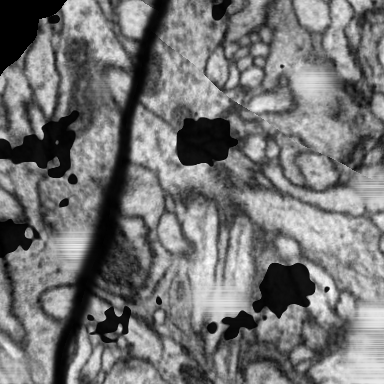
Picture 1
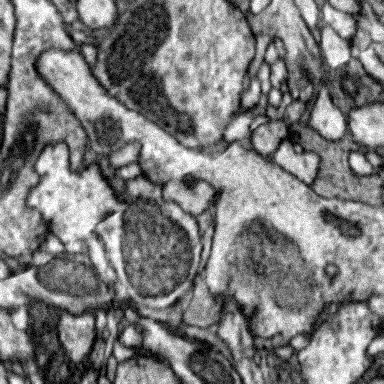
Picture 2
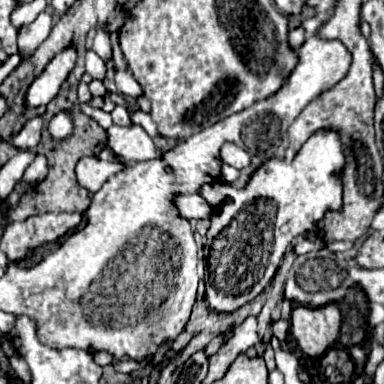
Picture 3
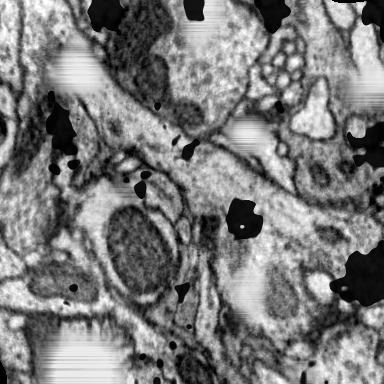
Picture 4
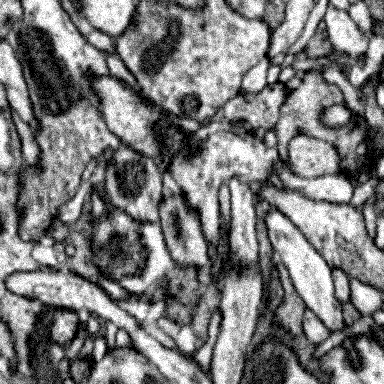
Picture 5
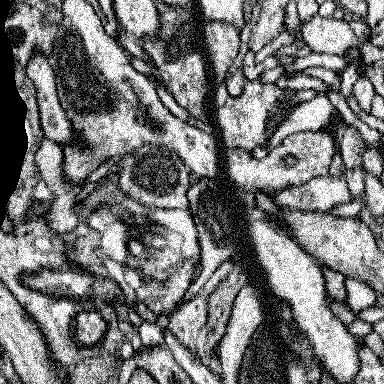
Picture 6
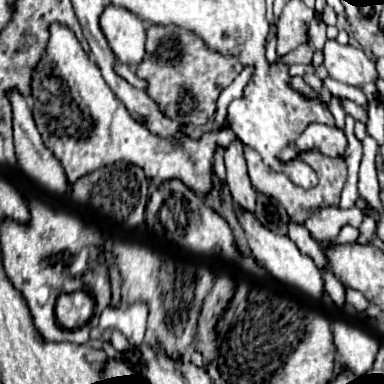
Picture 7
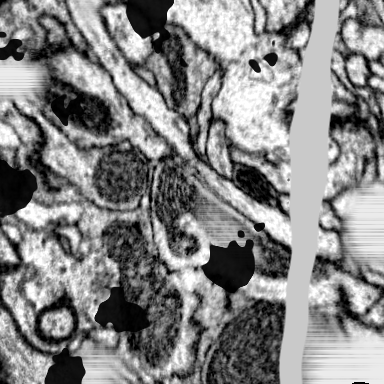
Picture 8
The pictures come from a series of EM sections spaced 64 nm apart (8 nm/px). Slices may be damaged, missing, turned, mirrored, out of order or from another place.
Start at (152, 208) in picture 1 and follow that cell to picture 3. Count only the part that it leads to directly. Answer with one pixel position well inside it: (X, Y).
(191, 206)

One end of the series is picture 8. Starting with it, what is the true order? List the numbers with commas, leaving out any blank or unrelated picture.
8, 7, 6, 5, 1, 4, 2, 3

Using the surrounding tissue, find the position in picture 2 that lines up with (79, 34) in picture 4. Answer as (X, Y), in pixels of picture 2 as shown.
(73, 42)

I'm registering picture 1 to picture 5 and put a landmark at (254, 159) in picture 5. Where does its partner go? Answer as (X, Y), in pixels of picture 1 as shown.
(253, 171)

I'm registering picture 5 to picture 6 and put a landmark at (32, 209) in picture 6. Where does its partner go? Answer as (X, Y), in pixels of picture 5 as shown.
(31, 220)

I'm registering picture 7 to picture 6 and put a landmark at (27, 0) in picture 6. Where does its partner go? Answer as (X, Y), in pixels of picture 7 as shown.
(6, 21)

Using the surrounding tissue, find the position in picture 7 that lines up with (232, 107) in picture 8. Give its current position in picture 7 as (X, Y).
(252, 117)

